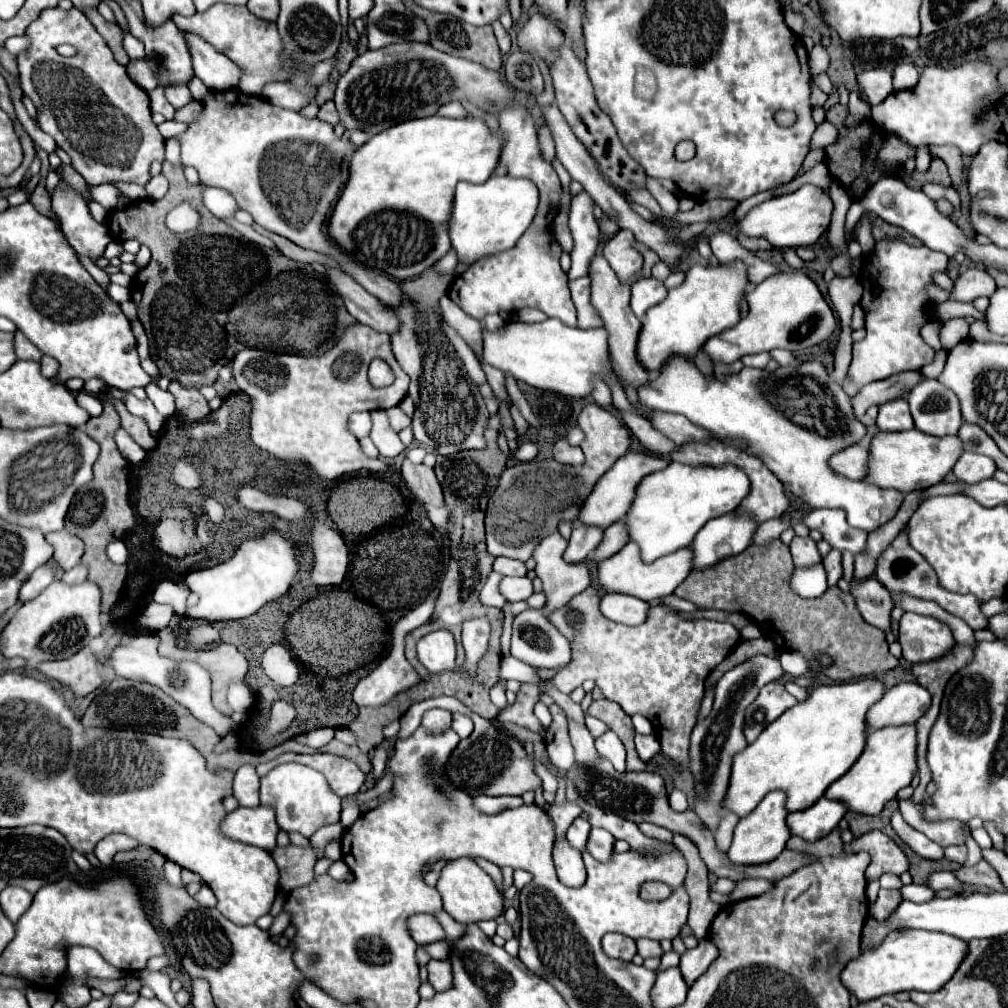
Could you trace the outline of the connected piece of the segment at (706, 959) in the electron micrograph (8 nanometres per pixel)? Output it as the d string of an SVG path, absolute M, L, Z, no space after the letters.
M706 936L698 942L696 948L692 950L686 950L682 960L680 960L680 968L682 968L682 976L686 978L688 984L696 982L698 976L702 976L708 966L718 958L718 950L716 950L716 944Z

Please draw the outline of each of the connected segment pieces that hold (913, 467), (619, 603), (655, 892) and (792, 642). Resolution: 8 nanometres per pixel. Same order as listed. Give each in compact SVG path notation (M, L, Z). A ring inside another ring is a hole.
M916 428L908 432L876 432L870 446L870 472L866 482L880 488L896 488L904 494L912 490L926 490L942 482L952 472L952 466L958 462L960 452L964 452L964 446L958 436L936 438Z
M604 594L600 602L600 610L606 618L622 624L642 624L646 620L650 604L638 598L632 598L630 594Z
M647 882L647 884L644 884L641 889L642 891L640 891L640 897L644 900L662 901L671 894L669 886L661 882L651 882L651 884L650 882Z
M776 538L764 546L750 546L742 554L726 558L704 570L694 570L674 590L674 594L696 604L698 608L746 614L760 626L764 638L778 646L778 650L796 650L804 654L812 672L822 672L832 680L878 676L898 664L898 658L894 658L888 650L884 632L870 626L860 616L856 602L848 592L832 586L820 598L800 598L788 586L792 570L794 564L790 548ZM816 654L830 656L832 664L822 666L816 660Z

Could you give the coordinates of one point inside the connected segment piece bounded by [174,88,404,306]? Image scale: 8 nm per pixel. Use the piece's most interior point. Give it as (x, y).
(285, 169)

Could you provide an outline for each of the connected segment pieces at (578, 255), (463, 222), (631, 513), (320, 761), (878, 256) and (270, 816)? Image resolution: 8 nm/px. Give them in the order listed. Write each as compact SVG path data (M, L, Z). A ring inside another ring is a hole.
M586 192L572 198L570 234L574 240L574 250L570 254L572 268L568 272L568 280L574 280L578 276L588 276L588 266L596 254L600 238L600 228L592 216L592 198Z
M490 176L484 184L460 182L456 186L454 210L450 218L450 240L460 262L474 264L476 260L512 248L532 224L538 210L540 194L532 180L512 176Z
M670 462L668 468L650 474L640 482L632 508L626 514L628 534L640 546L642 560L654 562L692 544L698 530L712 518L728 514L748 496L748 476L738 466L688 466Z
M282 754L270 762L258 764L258 776L268 774L274 766L284 764L284 762L298 762L298 764L306 764L316 768L318 772L322 772L328 778L330 788L340 796L350 796L356 794L360 790L360 786L364 784L364 772L352 764L348 758L342 756L334 756L334 754Z
M898 238L878 240L874 250L864 256L858 280L864 288L860 304L866 314L866 338L852 346L852 364L842 384L848 396L854 396L868 382L906 370L920 370L934 360L936 350L922 340L920 328L930 316L926 288L934 284L932 278L936 272L946 270L946 264L946 254L934 252L928 246L910 246Z
M262 804L254 808L238 808L230 812L222 822L222 832L228 838L236 838L264 850L276 847L279 830L276 812Z

